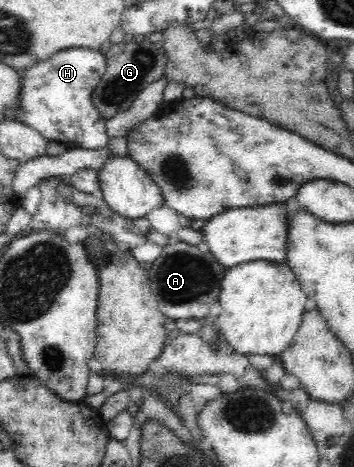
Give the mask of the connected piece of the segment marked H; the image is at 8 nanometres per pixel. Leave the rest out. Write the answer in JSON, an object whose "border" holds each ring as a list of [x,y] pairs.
{"border":[[[71,48],[58,51],[44,62],[36,63],[22,73],[19,122],[32,127],[47,139],[63,143],[75,142],[77,147],[96,150],[107,147],[110,137],[105,126],[106,120],[93,105],[92,95],[107,69],[107,60],[100,50]]]}

